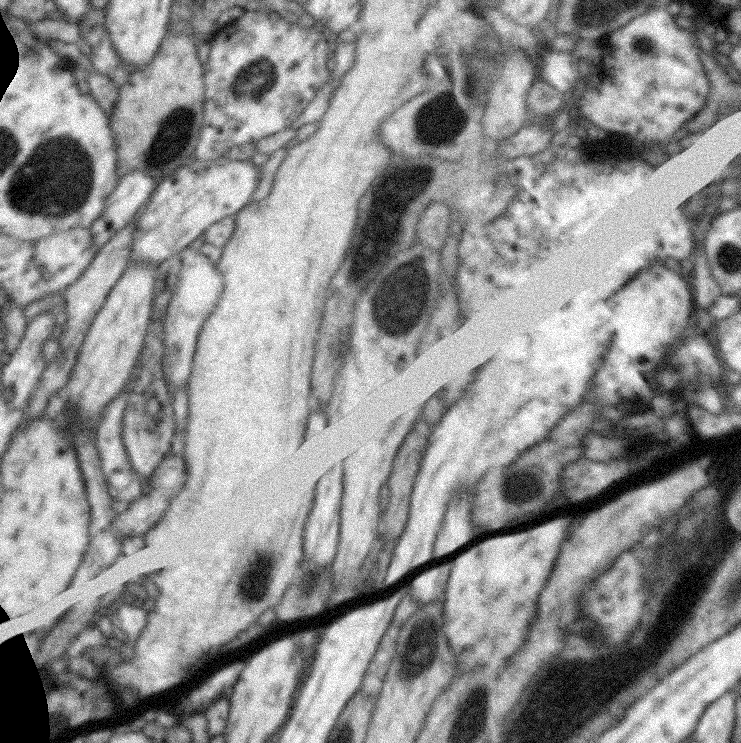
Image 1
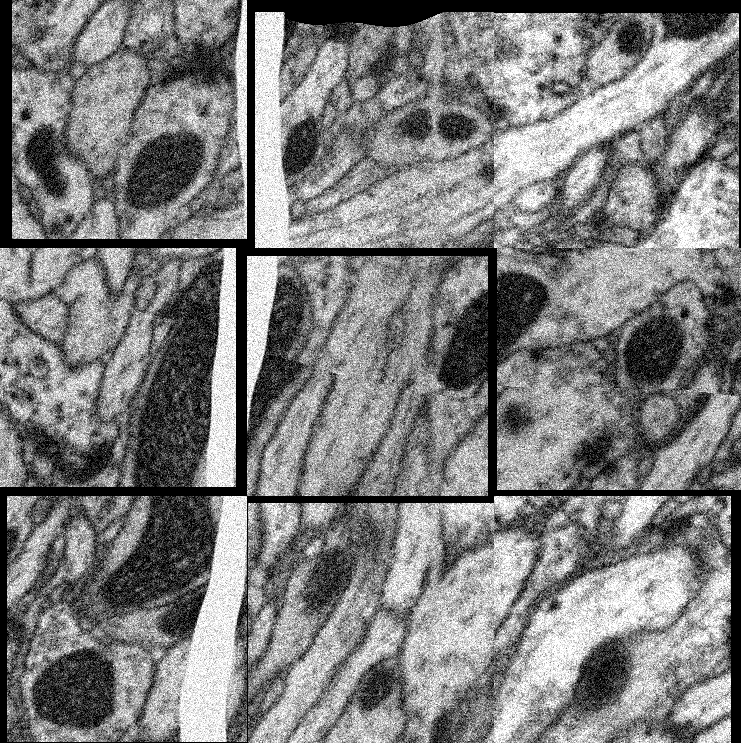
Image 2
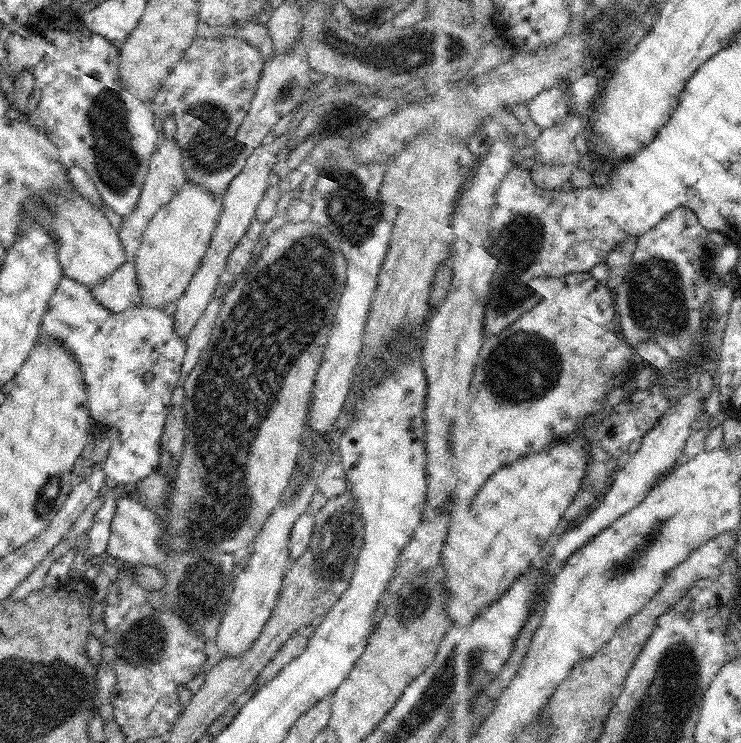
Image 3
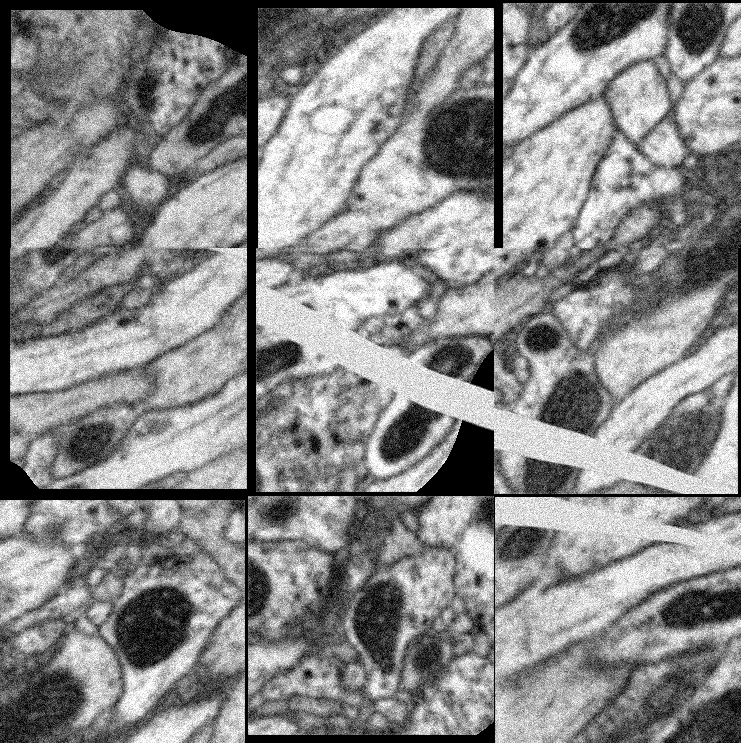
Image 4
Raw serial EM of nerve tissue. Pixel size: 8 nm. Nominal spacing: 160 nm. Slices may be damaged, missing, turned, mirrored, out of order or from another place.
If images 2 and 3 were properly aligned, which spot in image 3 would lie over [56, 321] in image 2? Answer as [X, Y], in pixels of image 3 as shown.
[109, 290]

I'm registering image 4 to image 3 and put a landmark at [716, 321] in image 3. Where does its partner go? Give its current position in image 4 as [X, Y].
[422, 673]

